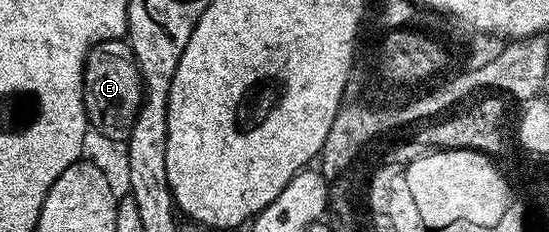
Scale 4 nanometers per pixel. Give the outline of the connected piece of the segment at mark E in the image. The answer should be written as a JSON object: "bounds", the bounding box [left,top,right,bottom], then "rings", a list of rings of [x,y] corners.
{"bounds":[85,39,144,141],"rings":[[[128,39],[104,40],[89,51],[85,59],[85,119],[94,133],[109,140],[128,141],[144,96],[141,71]]]}

